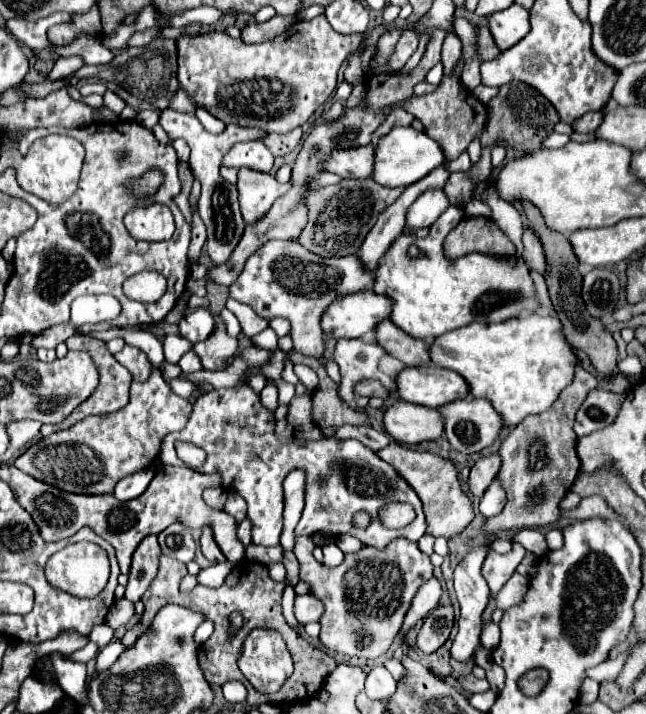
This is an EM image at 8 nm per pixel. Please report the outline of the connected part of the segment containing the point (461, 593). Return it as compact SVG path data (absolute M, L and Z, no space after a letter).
M488 545L486 547L476 547L454 569L454 589L456 589L456 597L460 601L460 623L458 623L458 635L456 635L454 643L452 643L450 655L456 661L468 661L474 655L474 651L478 649L478 645L480 645L482 613L484 613L484 609L488 605L488 599L490 599L490 589L488 589L488 585L486 585L486 581L482 579L482 573L480 573L486 553L488 553Z

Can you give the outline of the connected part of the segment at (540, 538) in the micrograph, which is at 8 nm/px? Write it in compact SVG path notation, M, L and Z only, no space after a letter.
M538 529L519 530L511 539L513 543L522 543L528 551L544 555L544 535Z

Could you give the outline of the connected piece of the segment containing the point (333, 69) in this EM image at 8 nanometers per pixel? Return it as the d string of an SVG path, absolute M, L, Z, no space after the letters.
M324 15L312 21L296 21L286 33L274 41L260 45L248 45L240 39L232 39L226 31L210 31L200 37L178 39L178 81L180 89L186 89L196 107L206 109L220 121L236 123L242 127L260 127L268 133L288 133L294 127L304 125L312 113L326 103L336 89L336 77L344 59L358 49L362 35L336 33Z

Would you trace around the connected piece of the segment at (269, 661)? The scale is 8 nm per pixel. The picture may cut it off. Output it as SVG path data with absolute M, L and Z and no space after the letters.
M252 629L242 645L242 653L238 657L238 667L244 673L244 677L260 691L260 693L274 693L278 691L284 681L294 671L292 655L282 639L282 635L276 629Z

